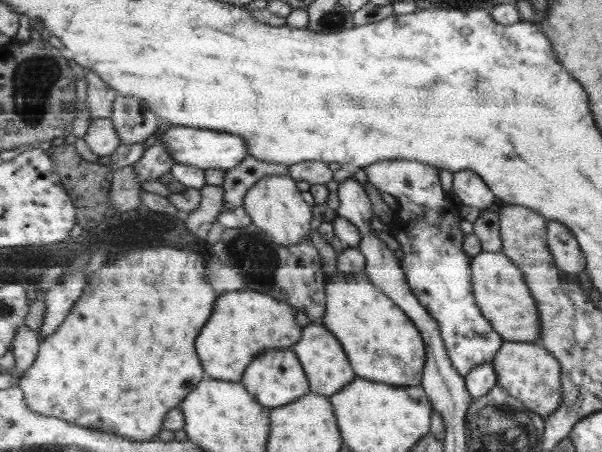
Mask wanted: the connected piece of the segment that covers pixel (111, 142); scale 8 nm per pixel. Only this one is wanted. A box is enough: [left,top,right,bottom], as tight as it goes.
[84,117,123,157]

